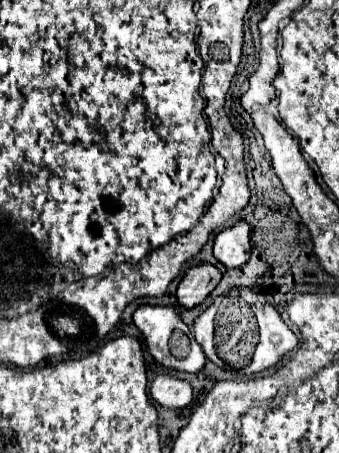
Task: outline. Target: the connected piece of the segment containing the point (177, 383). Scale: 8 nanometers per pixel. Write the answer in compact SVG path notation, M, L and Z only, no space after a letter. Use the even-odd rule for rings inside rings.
M164 370L154 378L150 394L164 408L184 408L192 402L194 388L188 380L178 378L172 370Z

